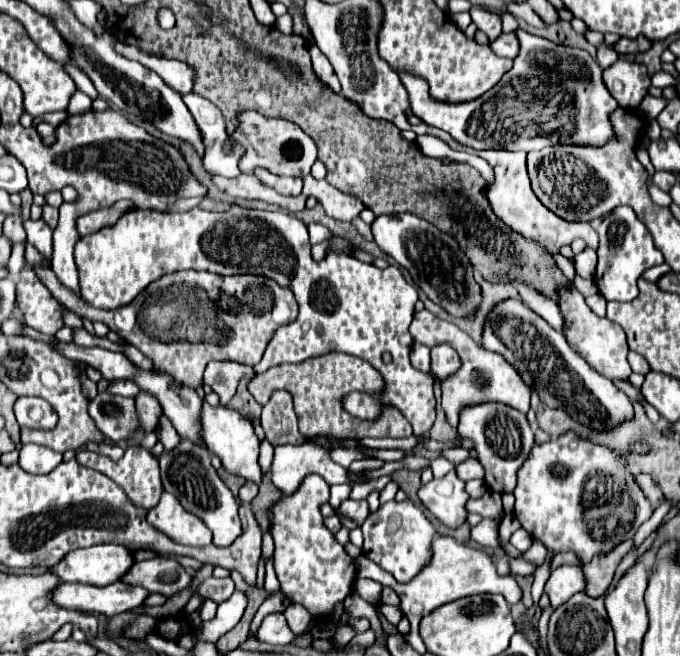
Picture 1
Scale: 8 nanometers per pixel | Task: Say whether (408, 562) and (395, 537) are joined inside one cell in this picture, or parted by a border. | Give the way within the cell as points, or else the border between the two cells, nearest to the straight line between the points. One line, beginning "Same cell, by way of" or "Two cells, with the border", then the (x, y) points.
Same cell, by way of (403, 549)

